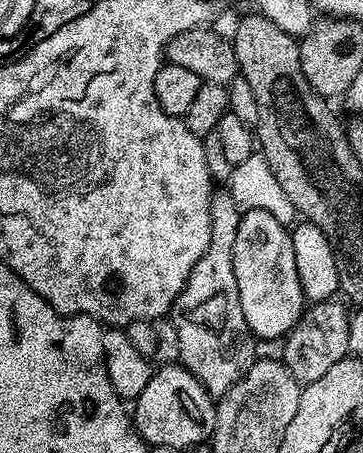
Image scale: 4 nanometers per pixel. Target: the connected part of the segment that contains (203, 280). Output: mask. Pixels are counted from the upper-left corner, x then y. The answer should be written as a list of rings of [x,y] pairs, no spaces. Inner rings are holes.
[[[230,192],[211,195],[211,231],[205,256],[193,264],[185,288],[177,296],[169,315],[177,328],[179,362],[212,396],[222,396],[241,380],[241,376],[257,360],[257,339],[245,324],[241,312],[241,296],[237,292],[237,276],[233,276],[233,244],[237,241],[239,205]]]

